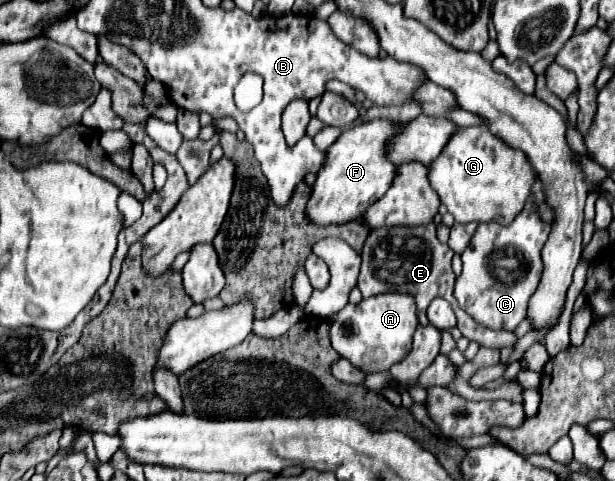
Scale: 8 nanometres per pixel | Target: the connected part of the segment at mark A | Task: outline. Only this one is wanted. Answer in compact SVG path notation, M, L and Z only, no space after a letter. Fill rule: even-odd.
M378 294L360 304L348 304L328 320L332 348L366 374L388 372L390 366L402 360L410 352L412 334L418 326L414 298L406 294Z

